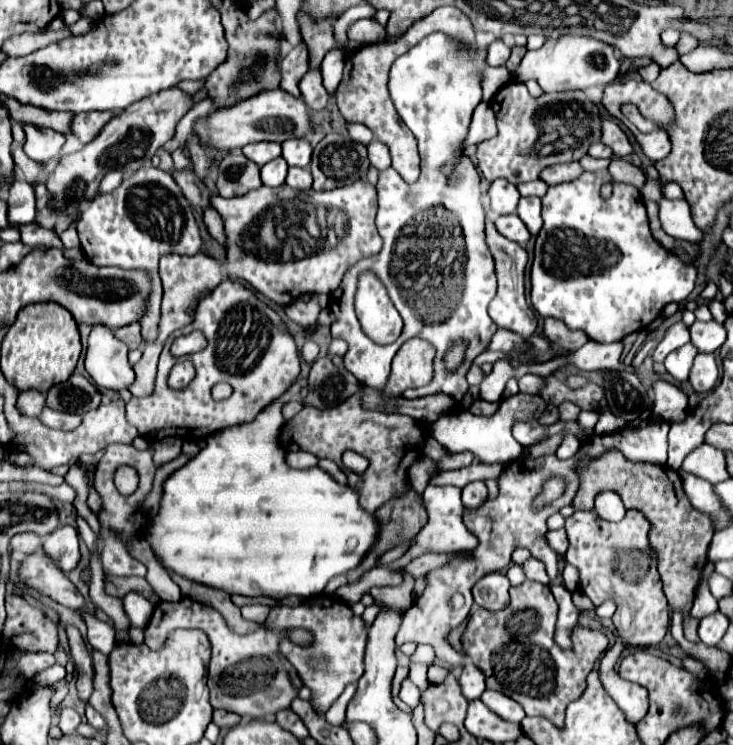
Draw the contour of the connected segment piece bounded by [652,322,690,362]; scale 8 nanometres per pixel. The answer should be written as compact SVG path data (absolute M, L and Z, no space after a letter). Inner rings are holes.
M676 322L676 324L666 332L666 336L662 338L662 342L656 346L656 350L654 350L654 354L652 354L654 362L664 362L664 358L666 358L670 352L678 350L680 346L684 346L684 344L688 344L688 342L690 342L690 330L688 330L688 326L686 326L684 322Z

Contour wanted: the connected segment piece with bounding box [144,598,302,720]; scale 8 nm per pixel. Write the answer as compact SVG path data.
M182 598L180 602L156 604L150 624L144 630L144 644L150 650L160 650L164 648L170 632L174 632L176 628L198 628L206 632L210 640L212 658L208 666L208 688L212 708L222 708L240 716L264 720L268 714L276 714L282 708L290 708L290 702L298 696L298 688L302 686L302 682L296 676L290 678L292 668L288 668L290 664L278 650L278 632L254 630L248 634L236 634L218 610L194 602L190 598Z

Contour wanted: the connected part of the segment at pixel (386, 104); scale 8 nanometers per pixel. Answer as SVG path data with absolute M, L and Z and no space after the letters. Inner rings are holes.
M442 6L436 8L432 14L428 14L428 18L422 18L420 22L414 22L412 28L408 28L408 32L404 36L400 36L396 42L380 42L380 44L366 44L362 46L358 52L348 54L346 64L344 64L344 78L336 88L336 104L340 108L340 114L344 116L346 122L362 122L364 126L368 126L380 142L384 142L390 148L390 156L392 156L392 168L408 182L416 182L420 176L420 156L416 150L416 138L414 134L404 126L404 122L400 120L394 102L390 98L388 92L388 76L390 76L390 68L394 64L394 60L402 54L406 54L412 46L416 46L426 34L430 32L446 32L450 36L460 38L464 44L474 46L474 30L470 20L452 6Z

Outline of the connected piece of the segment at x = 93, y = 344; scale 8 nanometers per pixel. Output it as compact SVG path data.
M94 326L88 338L86 372L100 388L114 392L128 390L134 384L134 370L128 364L128 348L104 326Z

